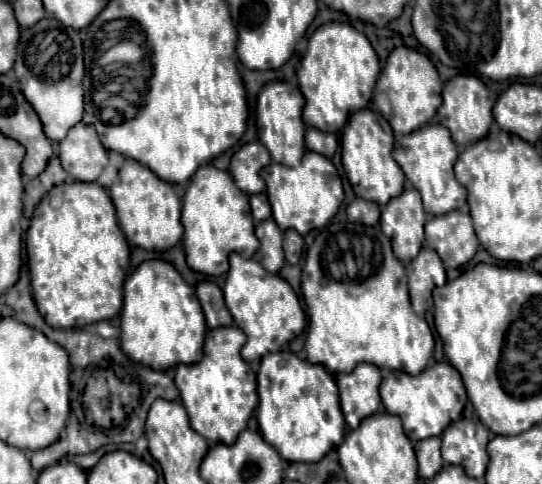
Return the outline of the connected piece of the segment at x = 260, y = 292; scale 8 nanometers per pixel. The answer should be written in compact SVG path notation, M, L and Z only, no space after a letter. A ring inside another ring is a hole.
M231 255L231 269L223 287L225 303L233 315L235 327L247 335L247 343L241 349L245 361L257 361L265 353L281 351L291 339L301 335L305 329L305 313L291 285L279 275L267 273L255 259L243 259L241 255Z

